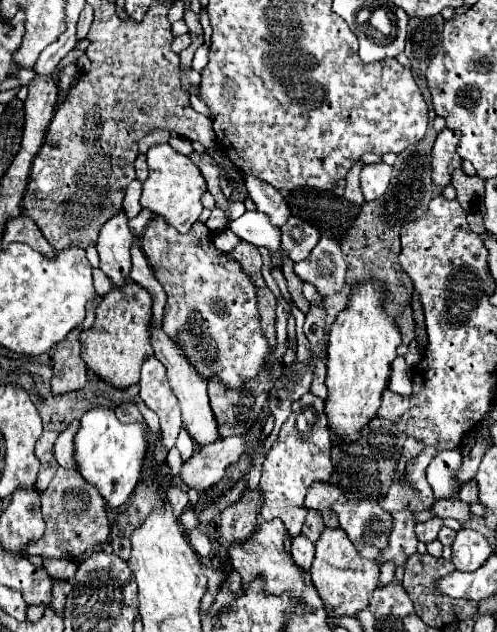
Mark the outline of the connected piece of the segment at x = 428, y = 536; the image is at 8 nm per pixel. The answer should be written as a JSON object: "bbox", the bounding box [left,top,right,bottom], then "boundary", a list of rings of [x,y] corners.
{"bbox":[415,517,443,543],"boundary":[[[433,517],[433,519],[425,521],[425,523],[415,525],[415,537],[417,537],[419,541],[423,541],[423,543],[429,543],[429,541],[437,539],[437,533],[439,533],[441,527],[443,527],[443,519]]]}

